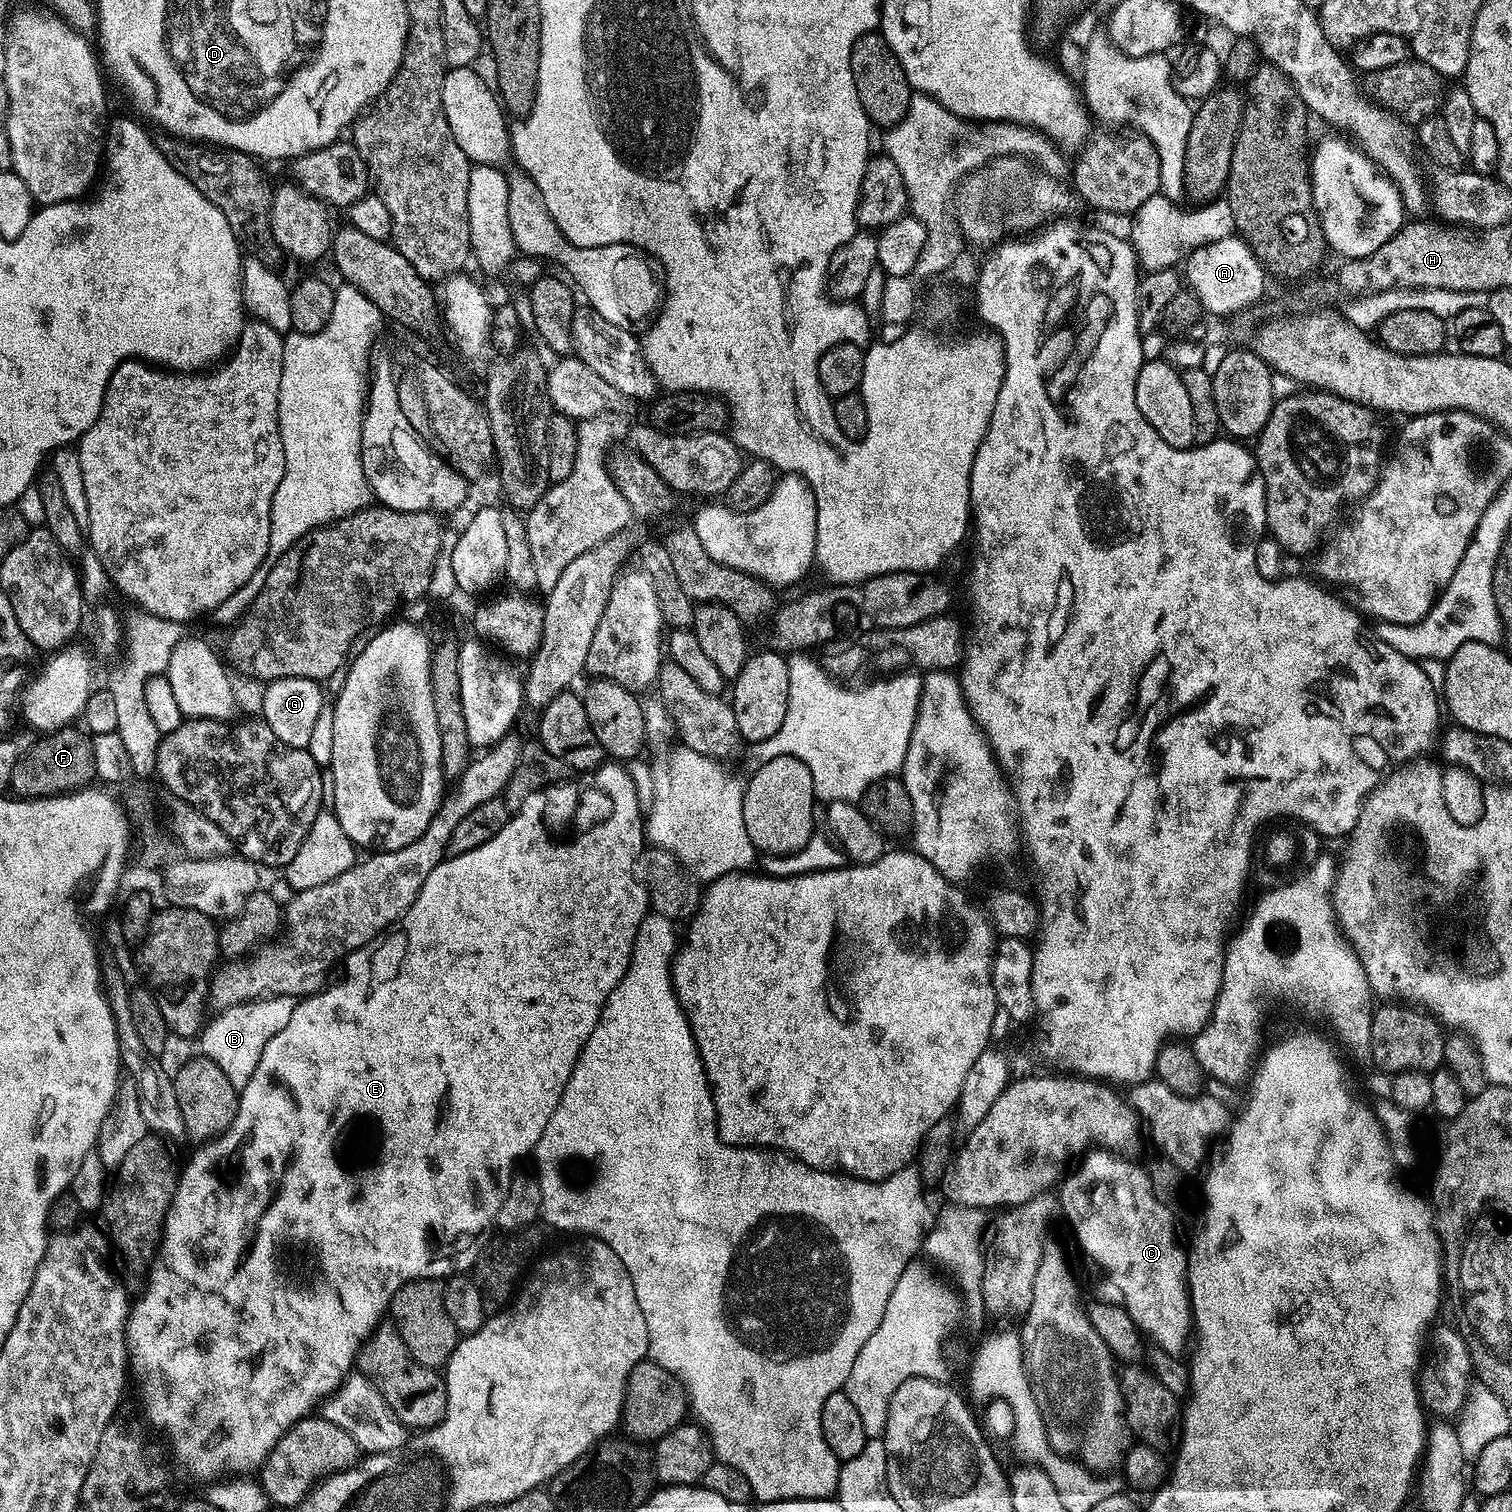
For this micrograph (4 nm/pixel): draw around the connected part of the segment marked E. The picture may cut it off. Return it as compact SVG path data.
M605 762L605 763L603 763L603 764L601 764L601 765L599 765L599 766L597 766L597 767L595 767L595 768L593 768L593 769L591 769L591 770L588 770L588 771L585 771L585 772L584 772L584 773L583 773L583 774L580 774L580 775L577 775L577 776L580 776L580 777L578 777L578 778L577 778L577 780L571 780L571 778L568 778L568 779L565 779L565 780L564 780L564 781L563 781L563 782L561 782L561 783L558 783L558 784L550 784L550 785L548 785L548 787L546 787L546 788L539 788L539 790L537 790L537 791L536 791L536 792L531 792L531 794L530 794L530 795L528 795L528 797L526 797L526 798L525 798L525 799L524 799L524 801L523 801L523 802L521 802L521 804L520 804L520 811L519 811L519 812L517 812L517 813L515 813L515 815L513 815L513 816L512 816L512 817L511 817L511 819L509 819L509 821L508 821L508 824L507 824L507 825L506 825L506 826L502 826L502 830L498 830L498 834L494 834L494 838L490 838L490 842L486 842L486 843L485 843L485 844L483 844L483 845L482 845L482 846L478 846L478 850L470 850L470 851L469 851L469 852L467 852L467 853L466 853L466 854L458 854L458 855L457 855L457 856L448 856L448 857L447 857L447 858L446 858L446 859L444 859L444 860L443 860L443 861L442 861L442 863L440 863L440 864L439 864L439 865L438 865L438 866L434 866L434 870L430 870L430 878L426 878L426 882L425 882L425 883L424 883L424 885L423 885L423 886L422 886L422 890L421 890L421 891L420 891L420 893L419 893L419 894L418 894L418 898L414 898L414 902L413 902L413 903L412 903L412 905L411 905L411 906L410 906L410 910L406 910L406 914L405 914L405 915L404 915L404 917L403 917L403 918L401 918L401 919L400 919L400 921L399 921L399 922L398 922L398 923L397 923L397 924L396 924L396 925L395 925L395 927L393 927L393 928L392 928L392 929L391 929L391 930L389 930L389 931L387 931L387 932L385 932L385 933L383 933L383 935L381 935L381 936L380 936L380 937L379 937L379 938L377 938L377 939L375 939L375 940L371 940L371 941L370 941L370 943L369 943L369 944L368 944L368 945L366 945L366 946L365 946L365 947L364 947L364 948L359 948L359 950L358 950L358 951L357 951L357 952L352 952L352 953L350 953L350 954L349 954L349 955L348 955L348 957L346 957L346 959L345 959L345 960L344 960L344 961L343 961L343 964L342 964L342 969L343 969L343 968L344 968L344 977L342 977L342 978L341 978L341 980L340 980L340 981L338 981L338 982L337 982L337 984L332 984L332 985L330 985L330 984L331 984L331 983L329 983L329 984L328 984L328 985L327 985L327 986L324 986L324 987L321 987L321 989L320 989L320 991L319 991L319 992L313 992L313 993L312 993L312 995L311 995L311 996L305 996L305 997L303 997L303 999L301 999L301 1000L300 1000L300 1001L299 1001L299 1003L297 1003L297 1004L300 1004L300 1005L298 1005L298 1006L297 1006L297 1008L296 1008L296 1005L295 1005L295 1007L293 1007L293 1008L292 1008L292 1009L291 1009L291 1011L289 1011L289 1014L288 1014L288 1021L287 1021L287 1022L286 1022L286 1026L285 1026L285 1027L284 1027L284 1029L283 1029L283 1030L278 1030L278 1034L274 1034L274 1038L270 1038L270 1042L266 1042L266 1050L262 1050L262 1059L261 1059L261 1060L260 1060L260 1061L258 1061L258 1066L257 1066L257 1067L256 1067L256 1068L255 1068L255 1069L254 1069L254 1075L252 1075L252 1076L251 1076L251 1078L250 1078L250 1082L246 1082L246 1086L245 1086L245 1087L244 1087L244 1088L242 1088L242 1089L239 1089L239 1092L238 1092L238 1095L239 1095L239 1098L240 1098L240 1105L239 1105L239 1106L238 1106L238 1110L237 1110L237 1111L236 1111L236 1118L235 1118L235 1120L234 1120L234 1122L233 1122L233 1123L232 1123L232 1125L231 1125L231 1127L229 1127L229 1128L228 1128L228 1129L227 1129L227 1131L226 1131L226 1132L225 1132L225 1133L224 1133L224 1134L223 1134L223 1135L221 1135L221 1136L219 1136L219 1137L217 1137L217 1138L216 1138L216 1140L214 1140L214 1141L211 1141L211 1142L210 1142L210 1143L207 1143L207 1144L206 1144L206 1145L205 1145L205 1146L200 1146L200 1147L197 1147L197 1148L200 1148L200 1149L198 1149L198 1150L197 1150L197 1152L196 1152L196 1153L194 1153L194 1154L193 1154L193 1156L192 1156L192 1161L190 1161L190 1162L189 1162L189 1164L188 1164L188 1165L186 1165L186 1166L185 1166L185 1168L184 1168L184 1165L183 1165L183 1168L182 1168L182 1171L181 1171L181 1172L180 1172L180 1173L179 1173L179 1176L178 1176L178 1179L177 1179L177 1181L176 1181L176 1193L175 1193L175 1194L174 1194L174 1198L173 1198L173 1199L172 1199L172 1201L171 1201L171 1202L170 1202L170 1210L169 1210L169 1211L168 1211L168 1213L167 1213L167 1214L166 1214L166 1218L165 1218L165 1219L164 1219L164 1234L163 1234L163 1236L161 1236L161 1238L160 1238L160 1250L159 1250L159 1253L158 1253L158 1262L156 1262L156 1263L153 1263L153 1265L152 1265L152 1270L151 1270L151 1272L149 1272L149 1273L148 1273L148 1278L147 1278L147 1281L146 1281L146 1291L145 1291L145 1292L144 1292L144 1293L143 1293L143 1295L144 1295L144 1294L145 1294L145 1296L144 1296L144 1298L143 1298L143 1299L142 1299L142 1300L141 1300L141 1301L140 1301L140 1302L139 1302L139 1303L138 1303L138 1304L137 1304L137 1305L136 1305L136 1303L135 1303L135 1304L134 1304L134 1305L133 1305L133 1308L132 1308L132 1311L129 1311L129 1314L128 1314L128 1322L127 1322L127 1325L126 1325L126 1339L127 1339L127 1342L128 1342L128 1355L129 1355L129 1357L130 1357L130 1368L131 1368L131 1371L132 1371L132 1372L133 1372L133 1373L134 1373L134 1376L137 1376L137 1378L138 1378L138 1379L140 1379L140 1394L141 1394L141 1396L142 1396L142 1397L143 1397L143 1398L144 1398L144 1406L145 1406L145 1408L146 1408L146 1412L147 1412L147 1414L148 1414L148 1415L149 1415L149 1416L150 1416L150 1418L151 1418L151 1420L152 1420L152 1421L154 1421L154 1422L156 1422L156 1423L157 1423L157 1424L158 1424L158 1425L159 1425L159 1426L160 1426L160 1427L161 1427L161 1428L162 1428L162 1429L163 1429L163 1430L164 1430L164 1432L165 1432L165 1434L166 1434L166 1435L168 1435L168 1440L169 1440L169 1442L170 1442L170 1443L172 1443L172 1448L173 1448L173 1450L174 1450L174 1451L176 1451L176 1456L177 1456L177 1458L178 1458L178 1459L180 1459L180 1460L181 1460L181 1462L182 1462L182 1463L184 1463L184 1464L189 1464L189 1466L190 1466L190 1467L192 1467L192 1468L193 1468L193 1470L194 1470L194 1471L196 1471L196 1472L200 1472L200 1471L202 1471L202 1470L203 1470L203 1468L209 1468L209 1470L210 1470L210 1471L212 1471L212 1472L224 1472L224 1473L220 1473L220 1474L234 1474L234 1473L238 1473L238 1474L244 1474L244 1473L247 1473L247 1472L244 1472L244 1471L246 1471L246 1470L247 1470L247 1468L252 1468L252 1467L253 1467L253 1469L255 1469L255 1468L256 1468L256 1467L257 1467L257 1466L260 1466L260 1465L262 1465L262 1464L263 1464L263 1462L264 1462L264 1460L265 1460L265 1458L266 1458L266 1457L267 1457L267 1456L268 1456L268 1452L269 1452L269 1451L270 1451L270 1449L272 1449L272 1447L273 1447L273 1445L275 1445L275 1443L276 1443L276 1442L277 1442L277 1441L278 1441L278 1440L279 1440L279 1438L280 1438L280 1437L282 1437L282 1435L283 1435L283 1434L284 1434L284 1432L285 1432L285 1431L287 1431L287 1429L288 1429L288 1428L289 1428L289 1427L291 1427L291 1425L292 1425L292 1424L294 1424L294 1423L297 1423L297 1422L298 1422L298 1421L300 1421L300 1420L301 1420L301 1419L303 1419L303 1418L304 1418L304 1417L305 1417L305 1416L306 1416L306 1415L307 1415L307 1414L308 1414L308 1413L309 1413L309 1410L308 1410L308 1408L309 1408L309 1407L310 1407L310 1406L311 1406L311 1404L312 1404L312 1402L314 1402L314 1401L316 1401L316 1402L315 1402L315 1403L317 1403L317 1402L318 1402L318 1401L321 1401L321 1400L322 1400L322 1399L323 1399L323 1398L327 1398L327 1397L329 1397L329 1396L331 1396L331 1395L332 1395L332 1393L333 1393L333 1391L334 1391L334 1389L335 1389L335 1388L336 1388L336 1387L338 1387L338 1386L339 1386L339 1384L341 1384L341 1383L342 1383L342 1381L343 1381L343 1379L344 1379L344 1377L345 1377L345 1376L346 1376L346 1374L348 1374L348 1373L349 1373L349 1372L350 1372L350 1371L351 1371L351 1370L352 1370L352 1369L353 1369L353 1366L354 1366L354 1361L355 1361L355 1359L356 1359L356 1353L357 1353L357 1352L359 1352L359 1350L360 1350L360 1346L361 1346L361 1344L362 1344L362 1343L363 1343L363 1341L364 1341L364 1339L365 1339L365 1337L367 1337L367 1336L368 1336L368 1335L369 1335L369 1333L370 1333L370 1332L371 1332L371 1330L372 1330L372 1328L374 1328L374 1327L375 1327L375 1326L376 1326L376 1324L378 1324L378 1323L379 1323L379 1322L380 1322L380 1321L381 1321L381 1318L382 1318L382 1317L383 1317L383 1316L380 1316L380 1315L382 1315L382 1314L383 1314L383 1312L384 1312L384 1315L385 1315L385 1312L386 1312L386 1309L387 1309L387 1308L388 1308L388 1307L389 1307L389 1305L391 1305L391 1302L392 1302L392 1296L393 1296L393 1295L394 1295L394 1293L395 1293L395 1292L397 1292L397 1291L398 1291L398 1289L400 1289L400 1287L401 1287L401 1286L402 1286L402 1285L403 1285L403 1284L405 1284L405 1282L407 1282L407 1281L408 1281L408 1280L431 1280L431 1279L433 1279L433 1277L435 1277L435 1276L437 1276L437 1277L440 1277L440 1278L447 1278L447 1277L450 1277L450 1276L455 1276L455 1275L457 1275L457 1274L464 1274L464 1273L467 1273L467 1272L468 1272L468 1271L469 1271L469 1269L471 1269L471 1268L472 1268L472 1267L473 1267L473 1264L474 1264L474 1263L475 1263L475 1261L476 1261L476 1259L478 1259L478 1257L479 1257L479 1256L480 1256L480 1251L481 1251L481 1249L480 1249L480 1247L479 1247L479 1246L478 1246L478 1245L476 1245L476 1244L472 1244L472 1236L478 1236L478 1226L480 1226L480 1224L486 1224L486 1222L484 1222L484 1214L486 1214L486 1210L488 1210L488 1208L494 1208L494 1200L496 1200L496 1180L500 1180L500 1178L502 1178L502 1168L504 1168L504 1164L512 1164L512 1156L520 1156L520 1152L521 1152L521 1150L522 1150L522 1149L524 1149L524 1148L528 1148L528 1144L530 1144L530 1143L531 1143L531 1142L534 1142L534 1143L535 1143L535 1144L536 1144L536 1143L537 1143L537 1142L538 1142L538 1138L542 1138L542 1130L544 1130L544 1129L545 1129L545 1128L546 1128L546 1122L550 1122L550 1114L551 1114L551 1112L553 1112L553 1110L554 1110L554 1109L555 1109L555 1108L556 1108L556 1107L557 1107L557 1106L558 1106L558 1102L559 1102L559 1101L560 1101L560 1099L561 1099L561 1098L562 1098L562 1094L563 1094L563 1093L564 1093L564 1087L565 1087L565 1086L566 1086L566 1082L570 1082L570 1074L571 1074L571 1073L572 1073L572 1071L573 1071L573 1070L574 1070L574 1066L575 1066L575 1065L576 1065L576 1063L577 1063L577 1062L578 1062L578 1058L579 1058L579 1057L580 1057L580 1052L581 1052L581 1050L582 1050L582 1049L583 1049L583 1048L584 1048L584 1047L585 1047L585 1046L586 1046L586 1042L587 1042L587 1041L588 1041L588 1037L589 1037L589 1036L590 1036L590 1034L592 1034L592 1033L593 1033L593 1032L594 1032L594 1026L598 1026L598 1018L599 1018L599 1017L600 1017L600 1015L601 1015L601 1014L602 1014L602 1010L603 1010L603 1009L604 1009L604 1007L605 1007L605 1006L606 1006L606 998L610 998L610 994L611 994L611 993L612 993L612 991L613 991L613 990L614 990L614 986L618 986L618 982L622 982L622 978L623 978L623 977L624 977L624 975L625 975L625 974L626 974L626 970L627 970L627 969L628 969L628 967L629 967L629 966L630 966L630 958L631 958L631 957L632 957L632 951L633 951L633 950L634 950L634 938L638 938L638 926L642 926L642 922L643 922L643 921L644 921L644 918L645 918L645 916L647 916L647 915L648 915L648 913L649 913L649 911L650 911L650 905L649 905L649 902L648 902L648 892L647 892L647 891L646 891L646 890L645 890L645 889L644 889L644 886L643 886L643 884L641 884L641 883L640 883L640 879L639 879L639 878L637 878L637 877L636 877L636 873L635 873L635 871L634 871L634 869L635 869L635 866L636 866L636 859L637 859L637 858L638 858L638 857L639 857L639 856L640 856L640 854L641 854L641 852L643 852L643 851L644 851L644 849L645 849L645 847L646 847L646 816L645 816L645 813L644 813L644 812L643 812L643 811L642 811L642 808L641 808L641 812L640 812L640 800L639 800L639 796L640 796L640 792L639 792L639 790L638 790L638 789L636 789L636 784L635 784L635 782L634 782L634 781L632 781L632 776L631 776L631 774L630 774L630 773L628 773L628 772L627 772L627 770L626 770L626 769L624 769L624 768L627 768L627 767L625 767L625 765L624 765L624 764L623 764L623 763L620 763L620 762Z

